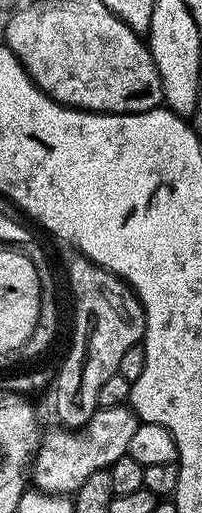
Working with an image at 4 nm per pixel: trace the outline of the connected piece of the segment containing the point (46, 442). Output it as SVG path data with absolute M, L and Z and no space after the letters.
M118 404L97 409L90 422L78 431L62 426L55 426L52 432L44 431L33 461L34 487L40 492L52 492L54 496L75 493L89 474L111 468L117 458L127 455L129 441L140 423L131 407Z

